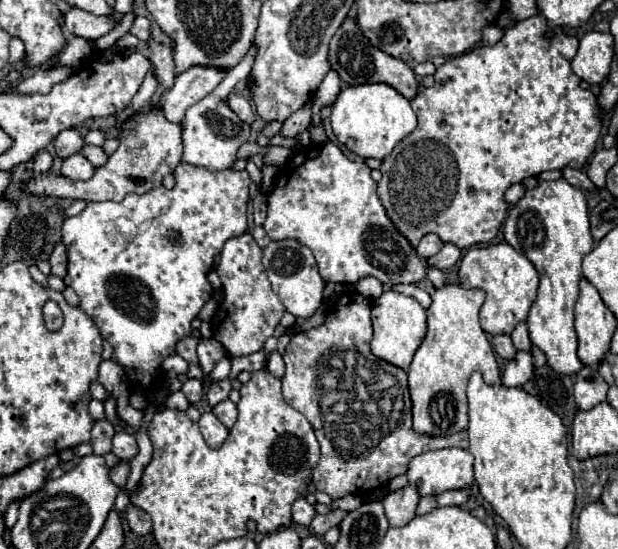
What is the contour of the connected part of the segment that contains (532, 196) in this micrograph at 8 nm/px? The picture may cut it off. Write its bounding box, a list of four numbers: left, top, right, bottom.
[503,179,593,375]

